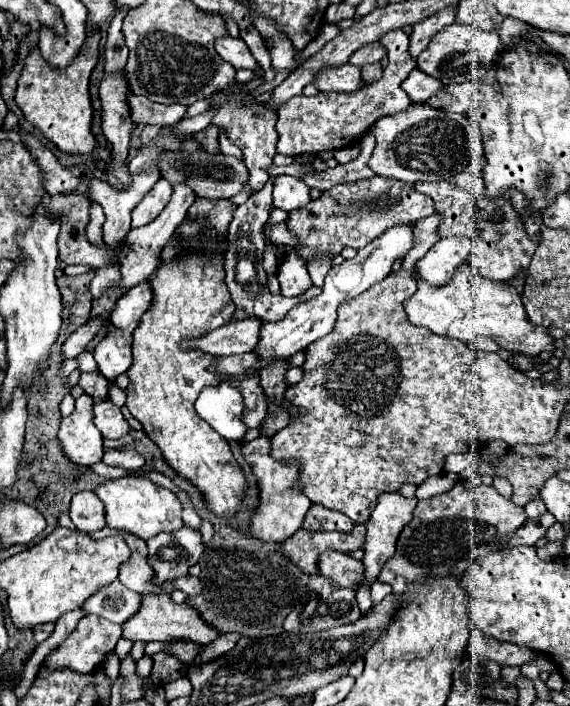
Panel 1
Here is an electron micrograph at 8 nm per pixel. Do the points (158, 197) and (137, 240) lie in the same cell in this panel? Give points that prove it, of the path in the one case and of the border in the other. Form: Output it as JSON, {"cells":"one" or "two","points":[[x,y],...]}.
{"cells":"two","points":[[131,228],[143,227],[154,221],[170,202],[173,186]]}

